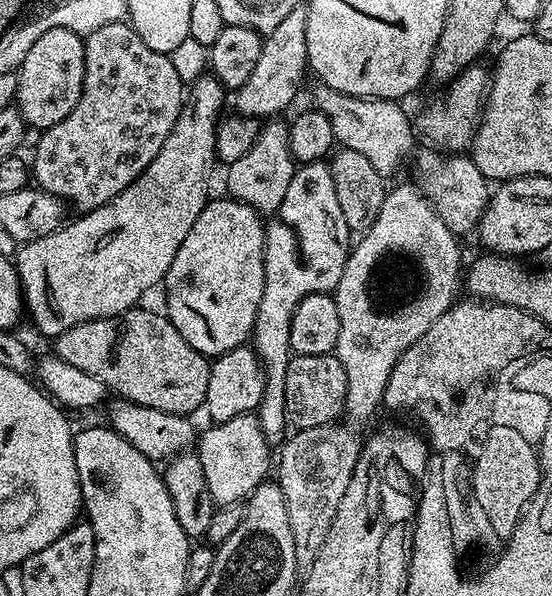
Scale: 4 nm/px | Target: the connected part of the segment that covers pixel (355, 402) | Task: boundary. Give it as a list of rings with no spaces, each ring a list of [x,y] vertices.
[[[401,184],[398,188],[390,187],[386,191],[379,218],[375,218],[369,231],[358,239],[361,241],[352,245],[343,266],[343,278],[339,278],[335,289],[335,299],[339,306],[339,342],[335,355],[347,374],[343,422],[294,431],[280,449],[281,461],[275,464],[275,483],[283,490],[287,502],[287,518],[295,538],[297,571],[301,574],[308,573],[323,542],[327,542],[327,530],[331,530],[339,502],[343,502],[343,494],[347,494],[347,482],[351,482],[363,443],[362,437],[357,437],[357,427],[364,420],[371,419],[377,407],[382,407],[387,382],[399,358],[435,325],[445,311],[453,307],[459,296],[457,283],[463,280],[461,248],[457,245],[460,244],[459,238],[450,230],[447,222],[439,218],[429,197],[414,184]]]

